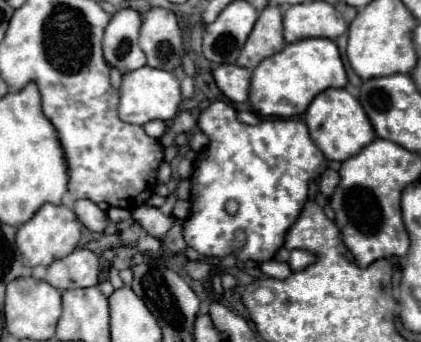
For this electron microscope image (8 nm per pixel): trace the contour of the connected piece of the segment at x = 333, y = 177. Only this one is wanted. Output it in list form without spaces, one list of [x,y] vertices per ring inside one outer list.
[[[327,170],[319,180],[319,190],[321,190],[321,194],[331,196],[337,184],[339,184],[339,174],[335,170]]]

